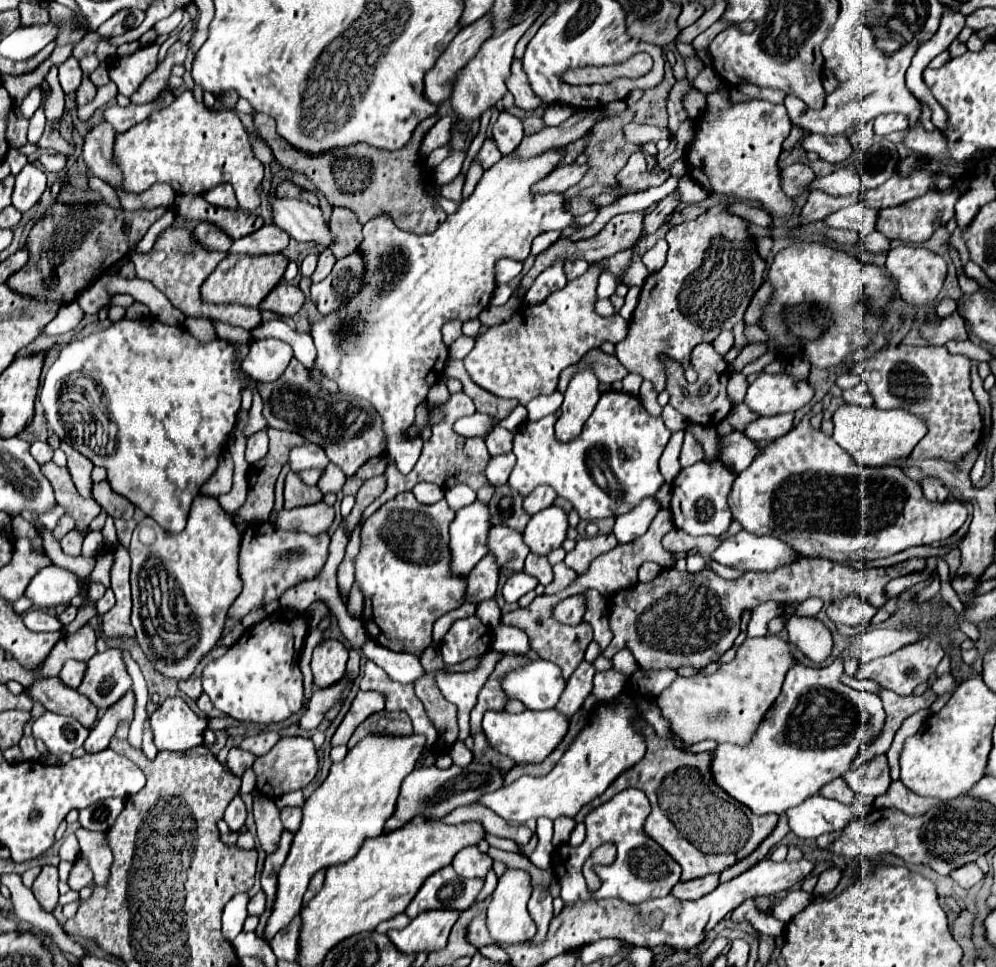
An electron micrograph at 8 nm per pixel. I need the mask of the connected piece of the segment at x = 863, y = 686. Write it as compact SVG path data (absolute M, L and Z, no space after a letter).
M845 673L841 676L841 681L845 685L848 685L858 691L870 691L879 693L882 689L882 687L875 681L859 681L853 677L848 676Z

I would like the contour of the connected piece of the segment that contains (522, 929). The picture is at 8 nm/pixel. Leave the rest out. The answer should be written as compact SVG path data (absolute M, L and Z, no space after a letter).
M506 869L504 875L498 879L498 885L488 905L488 931L498 943L520 943L536 935L536 925L526 909L530 893L532 893L532 877L528 871Z

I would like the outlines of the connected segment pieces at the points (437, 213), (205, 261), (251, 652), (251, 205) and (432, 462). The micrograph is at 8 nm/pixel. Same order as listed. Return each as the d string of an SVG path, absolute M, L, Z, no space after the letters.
M264 113L254 115L254 123L260 129L260 135L264 137L264 141L270 145L274 157L284 167L306 173L334 207L340 205L340 207L352 209L358 215L362 225L380 215L388 215L388 217L392 217L392 221L398 229L410 231L416 235L432 233L440 225L440 221L444 221L444 217L446 217L446 213L438 205L438 201L432 195L428 195L428 191L426 191L426 185L432 181L432 169L420 157L420 143L438 119L440 117L434 115L426 121L422 121L416 127L408 145L404 149L398 149L392 153L386 149L370 147L366 143L356 143L356 145L348 145L348 147L330 149L328 153L324 151L324 153L312 155L312 153L304 153L304 151L292 147L288 141L284 141L278 135L276 123L272 117L268 117Z
M182 227L164 229L148 253L138 253L136 247L130 247L130 261L136 265L136 275L140 279L150 281L156 289L160 289L170 299L170 303L176 309L180 309L186 317L218 319L218 321L224 321L234 327L242 327L242 329L250 331L260 325L258 309L250 309L250 307L242 307L242 305L226 305L226 303L212 305L212 303L204 303L200 297L200 285L224 257L226 257L226 253L212 251L212 249L206 249L204 245L196 243L196 239L192 237L192 231L182 229Z
M278 609L258 625L244 631L220 659L206 665L202 673L204 693L212 705L236 721L280 723L298 713L304 699L298 657L308 633L306 613Z
M186 89L182 95L178 95L168 107L154 111L148 119L134 125L130 131L120 133L116 137L114 157L122 167L124 187L130 193L142 193L154 183L170 183L178 195L184 195L184 193L202 195L220 183L230 183L236 191L238 207L242 211L254 211L260 205L258 185L264 177L264 165L254 157L250 143L248 143L248 135L246 135L244 125L240 123L238 115L234 111L224 111L224 113L208 111L202 101L194 99L190 89Z
M454 393L454 395L450 397L450 401L442 405L442 411L444 411L446 419L444 419L442 425L432 427L432 437L424 443L422 455L420 455L416 467L412 469L412 473L402 475L402 473L396 469L396 465L388 465L388 467L386 467L386 473L384 473L384 475L388 477L388 487L386 487L386 491L364 511L362 521L368 519L368 517L370 517L376 509L380 509L386 501L394 499L398 493L412 491L414 485L420 483L420 481L434 483L434 485L438 485L438 487L442 487L442 489L452 487L452 485L456 485L456 483L466 483L466 485L470 485L474 491L478 491L480 487L488 485L488 481L486 481L486 477L484 477L484 469L486 469L486 465L488 465L488 461L490 461L490 453L488 453L488 449L486 449L486 445L484 445L484 439L482 439L482 437L464 439L464 437L460 437L458 433L452 433L452 421L476 413L476 407L472 405L472 399L470 399L468 395L464 395L464 393Z

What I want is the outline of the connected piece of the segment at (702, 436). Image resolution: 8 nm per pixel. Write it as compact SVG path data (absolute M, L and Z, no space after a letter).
M688 423L688 431L692 431L704 445L704 451L706 451L706 459L716 459L716 429L714 427L700 427L700 425L692 425Z

